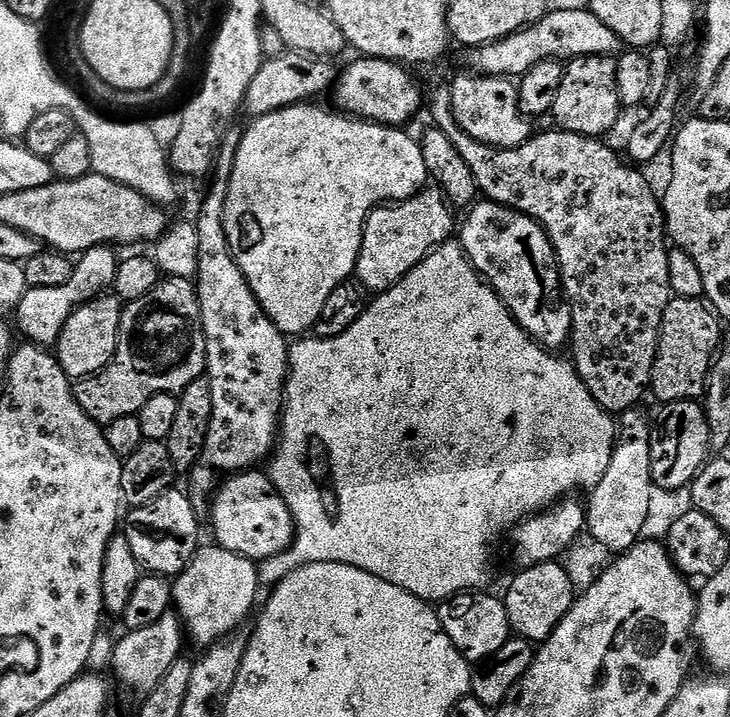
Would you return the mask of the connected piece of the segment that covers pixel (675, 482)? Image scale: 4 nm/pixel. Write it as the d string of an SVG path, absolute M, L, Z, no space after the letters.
M679 400L663 405L659 409L660 417L654 420L652 429L652 445L650 446L650 474L653 485L657 489L665 488L668 492L676 492L679 488L687 489L697 474L710 459L708 448L713 447L712 428L708 424L708 413L703 403L696 400Z

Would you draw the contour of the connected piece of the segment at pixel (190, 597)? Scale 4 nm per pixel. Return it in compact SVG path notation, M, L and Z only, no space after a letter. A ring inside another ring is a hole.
M215 542L207 544L197 548L172 585L174 608L187 639L200 644L201 649L210 648L237 631L248 611L257 607L256 595L262 591L257 561L247 560L242 554L221 548Z

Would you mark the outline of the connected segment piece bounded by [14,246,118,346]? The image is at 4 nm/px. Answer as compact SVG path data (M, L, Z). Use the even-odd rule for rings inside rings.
M108 246L91 248L83 253L73 263L70 282L62 286L50 286L49 288L29 288L24 293L24 300L18 302L14 313L14 324L24 335L25 341L31 342L37 346L52 346L59 340L70 314L78 306L90 302L96 296L103 296L112 288L112 283L116 277L116 265L118 256L115 256L113 249Z

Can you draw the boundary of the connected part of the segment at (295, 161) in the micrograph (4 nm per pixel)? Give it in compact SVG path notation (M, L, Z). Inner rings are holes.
M305 102L292 104L288 108L280 108L277 112L268 112L264 116L255 117L245 130L245 137L238 147L234 162L232 180L229 182L229 193L226 194L224 228L228 244L232 248L232 256L238 262L250 290L258 298L262 310L272 319L274 326L283 332L285 337L300 338L311 333L318 322L318 314L322 314L322 306L326 306L326 298L339 284L345 283L355 273L358 254L362 246L362 234L366 218L381 204L398 200L409 200L429 183L428 166L422 154L420 144L412 141L400 126L373 124L370 120L362 120L339 111L327 112L319 108L319 103Z

